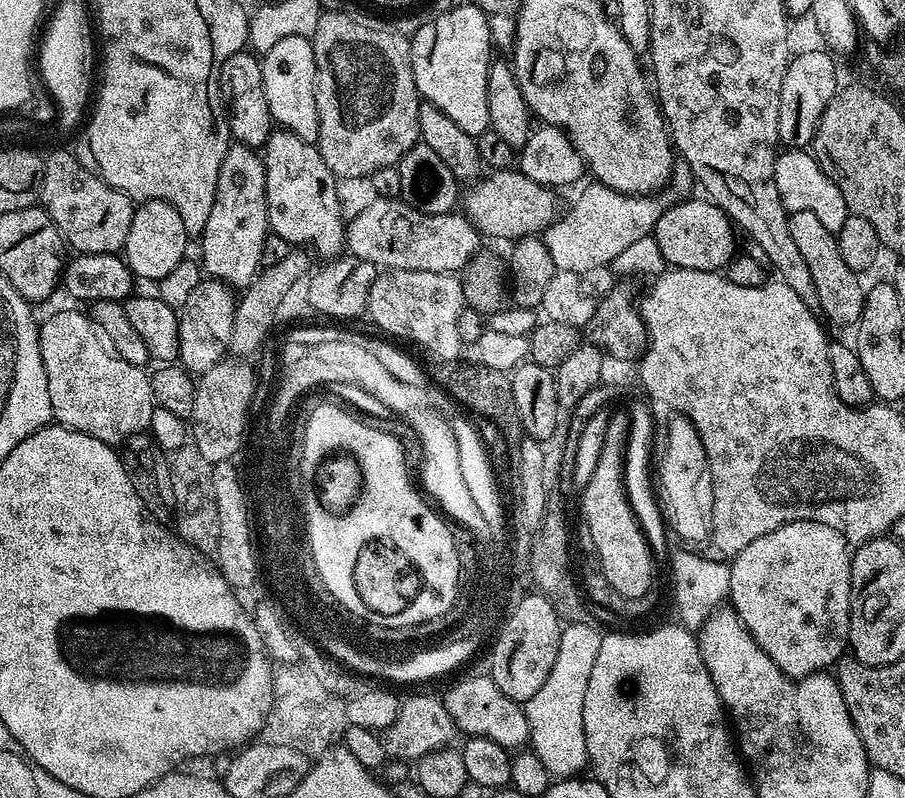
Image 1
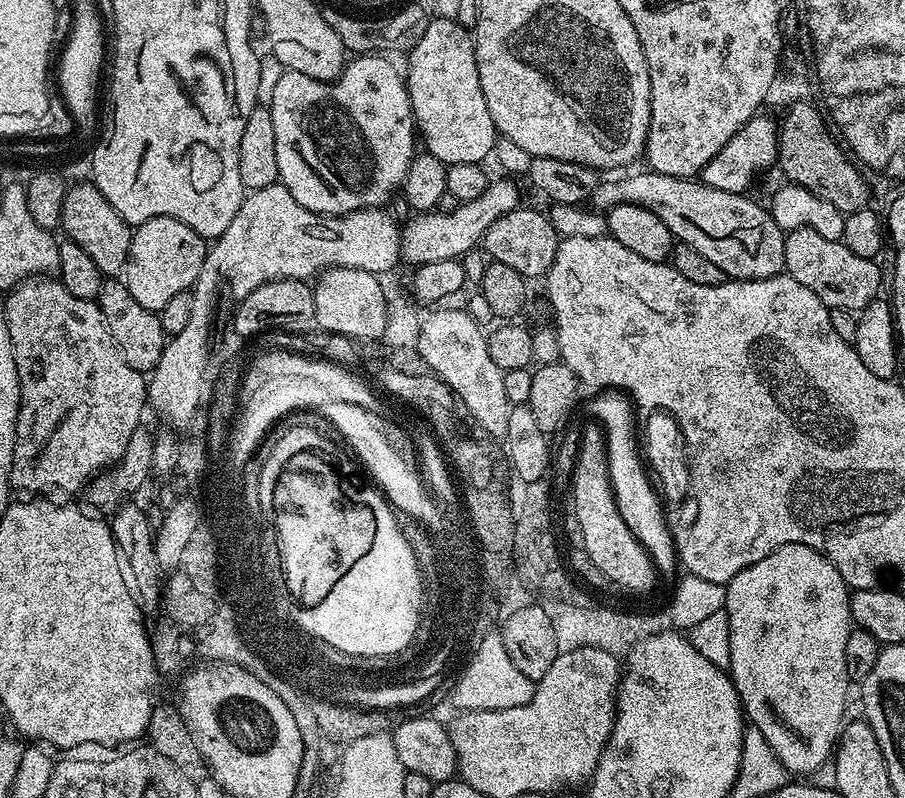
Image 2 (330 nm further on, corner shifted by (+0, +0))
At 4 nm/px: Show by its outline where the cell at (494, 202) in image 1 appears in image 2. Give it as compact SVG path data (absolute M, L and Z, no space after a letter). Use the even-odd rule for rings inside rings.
M651 170L636 172L625 180L601 179L592 191L590 204L593 209L607 210L619 204L633 204L650 210L650 214L662 218L666 230L679 243L694 246L698 254L704 255L709 262L716 263L725 277L734 280L765 280L784 272L784 238L786 233L774 222L771 211L751 200L751 195L726 190L714 190L714 186L701 182L696 178L683 176L667 176Z

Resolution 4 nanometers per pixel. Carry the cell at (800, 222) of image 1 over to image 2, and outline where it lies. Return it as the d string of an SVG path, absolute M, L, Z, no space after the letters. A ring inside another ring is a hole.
M799 228L784 238L784 272L794 277L806 290L814 290L828 309L845 308L856 314L880 292L880 268L876 260L858 258L843 242L822 238L818 230Z

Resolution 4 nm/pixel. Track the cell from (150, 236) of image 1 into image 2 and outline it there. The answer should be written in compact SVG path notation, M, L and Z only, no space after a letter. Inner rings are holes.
M155 216L135 225L128 251L128 264L124 267L122 279L141 306L159 314L162 306L166 306L174 294L187 292L195 285L205 255L205 237L190 230L186 222L178 222L178 218L169 216Z

